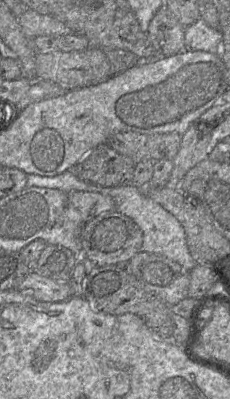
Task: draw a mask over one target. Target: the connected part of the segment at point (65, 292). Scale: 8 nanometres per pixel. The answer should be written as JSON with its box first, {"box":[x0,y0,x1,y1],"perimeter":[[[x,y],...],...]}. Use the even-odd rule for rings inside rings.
{"box":[18,271,72,302],"perimeter":[[[31,271],[18,285],[18,290],[33,296],[38,301],[60,302],[72,296],[69,282],[57,281]]]}

